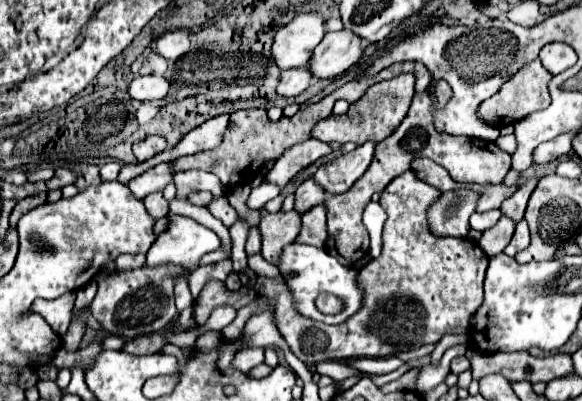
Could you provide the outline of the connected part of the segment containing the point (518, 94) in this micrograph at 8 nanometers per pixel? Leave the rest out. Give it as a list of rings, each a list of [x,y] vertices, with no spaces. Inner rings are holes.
[[[534,60],[530,64],[526,64],[524,68],[520,68],[520,72],[516,72],[502,88],[500,92],[496,92],[492,98],[484,100],[478,106],[478,116],[486,122],[492,124],[496,128],[502,128],[506,124],[513,124],[514,120],[519,121],[528,114],[543,110],[550,104],[550,94],[548,94],[548,80],[552,78],[552,74],[540,64],[540,60]]]

